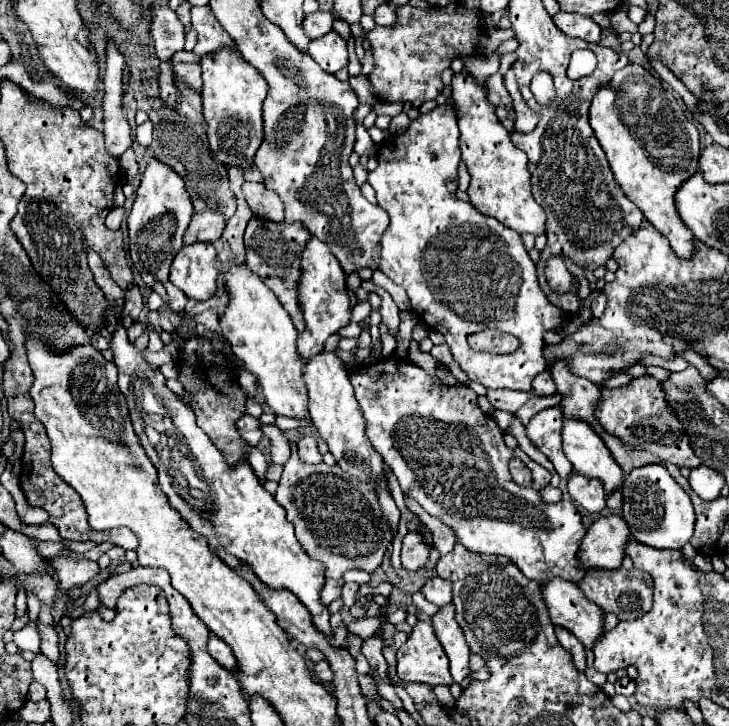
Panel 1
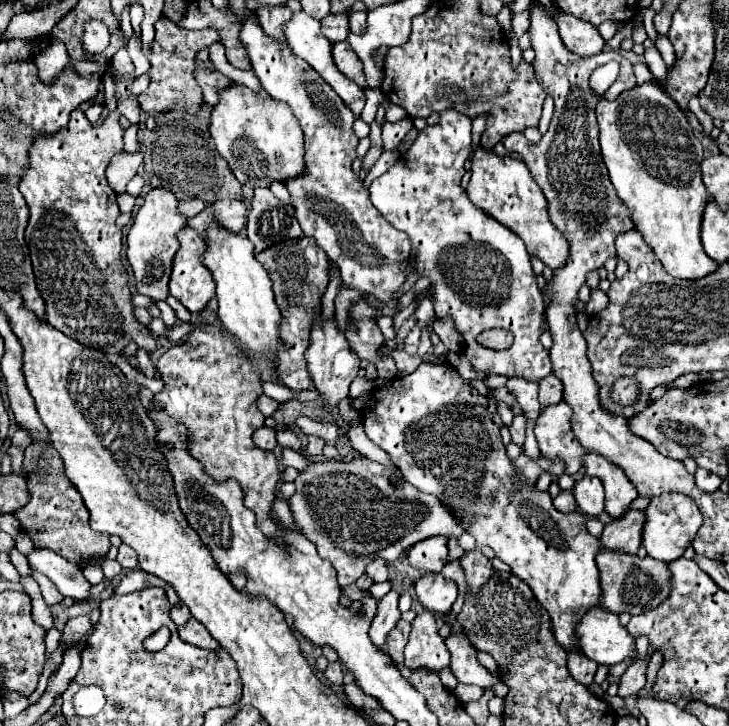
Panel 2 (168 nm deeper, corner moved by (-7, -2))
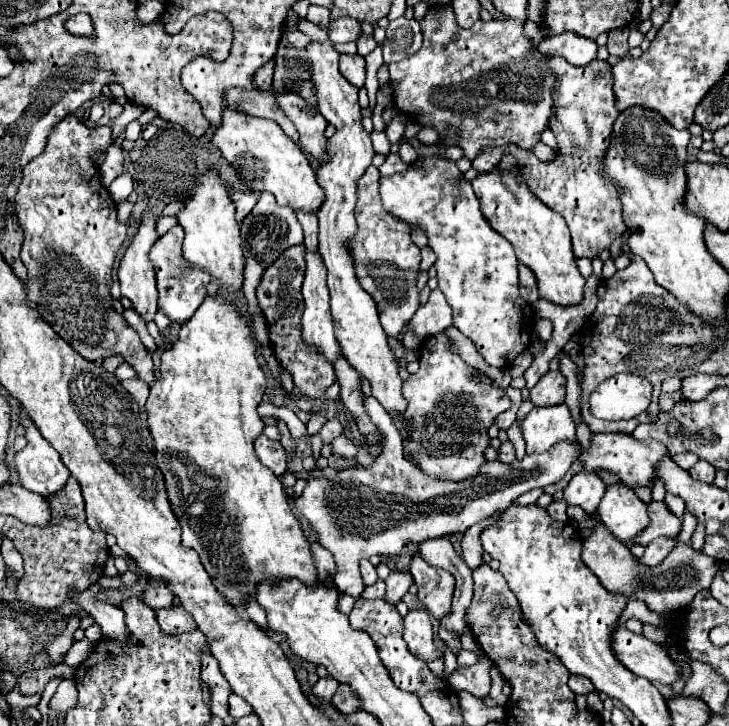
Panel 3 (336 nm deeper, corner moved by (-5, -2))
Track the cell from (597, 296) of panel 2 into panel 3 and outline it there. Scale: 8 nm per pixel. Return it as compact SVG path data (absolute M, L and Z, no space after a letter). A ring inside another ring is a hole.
M495 169L479 175L471 183L487 223L491 223L491 227L513 245L519 263L527 265L533 271L537 279L539 299L563 307L581 303L585 279L575 265L575 255L571 249L571 239L565 219L555 211L551 211L547 205L533 199L531 191L527 191L523 177L519 175L517 169L511 171Z

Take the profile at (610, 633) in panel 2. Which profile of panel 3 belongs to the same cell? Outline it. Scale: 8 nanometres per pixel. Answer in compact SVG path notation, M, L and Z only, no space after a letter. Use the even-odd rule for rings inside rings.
M617 627L611 647L619 661L639 677L651 683L663 683L671 687L681 679L681 667L669 657L669 651L661 643L653 643L643 635L635 635L625 627Z

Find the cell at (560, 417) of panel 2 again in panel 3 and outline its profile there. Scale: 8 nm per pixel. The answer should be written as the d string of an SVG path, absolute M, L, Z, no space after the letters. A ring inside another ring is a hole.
M565 403L555 407L535 407L523 421L527 453L545 453L559 439L575 439L575 421Z

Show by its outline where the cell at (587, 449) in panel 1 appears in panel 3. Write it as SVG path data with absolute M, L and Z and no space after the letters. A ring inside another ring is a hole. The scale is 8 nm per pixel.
M621 483L607 487L599 505L599 517L625 545L633 543L633 539L649 525L647 505L635 495L635 491L627 491Z

